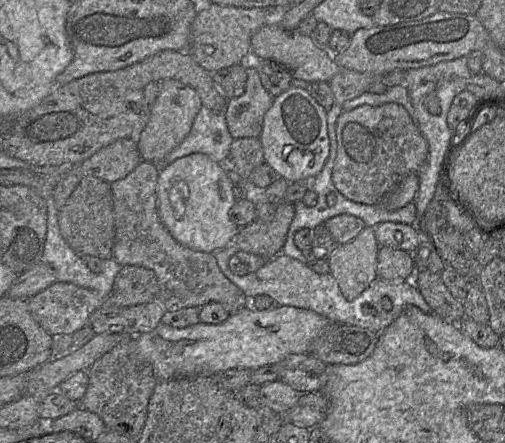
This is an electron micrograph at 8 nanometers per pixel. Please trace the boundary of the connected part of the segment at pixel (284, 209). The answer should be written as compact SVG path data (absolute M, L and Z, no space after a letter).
M283 200L277 204L271 221L254 221L239 228L232 243L241 251L261 255L269 260L276 257L282 251L295 215L293 204Z

